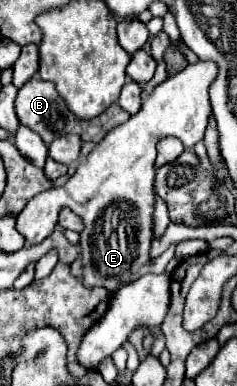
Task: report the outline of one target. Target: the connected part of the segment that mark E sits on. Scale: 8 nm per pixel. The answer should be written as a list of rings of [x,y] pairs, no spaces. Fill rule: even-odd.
[[[197,61],[157,85],[143,101],[139,113],[111,129],[65,185],[43,191],[25,205],[25,209],[17,215],[17,229],[25,241],[35,245],[49,237],[57,225],[61,209],[69,207],[85,223],[79,243],[85,285],[113,291],[121,283],[129,281],[133,273],[149,263],[149,245],[153,239],[151,213],[155,197],[155,145],[159,139],[173,135],[191,149],[203,139],[211,119],[209,87],[215,77],[217,63]]]

